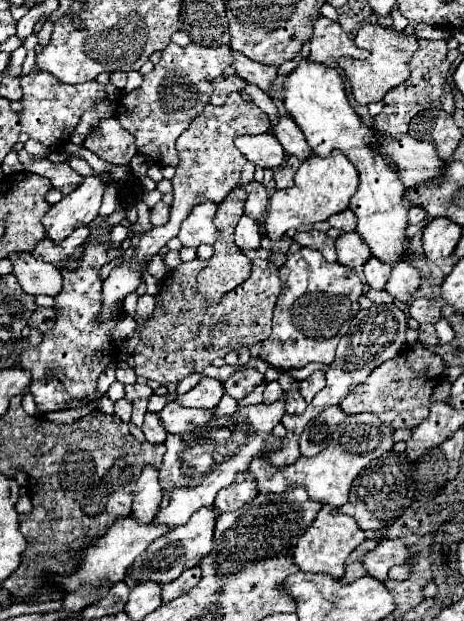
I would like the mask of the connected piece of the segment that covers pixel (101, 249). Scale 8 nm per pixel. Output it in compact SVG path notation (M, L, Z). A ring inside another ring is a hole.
M96 239L88 241L84 247L84 255L78 263L70 263L70 267L62 269L64 289L56 295L56 325L54 329L44 335L42 343L30 347L20 357L24 369L32 371L30 393L34 395L36 407L40 413L50 413L64 409L64 405L72 399L94 395L96 381L106 369L108 363L116 361L116 351L110 345L110 331L116 325L120 313L106 321L98 323L98 311L102 311L102 281L98 277L100 267L108 263L106 245L98 243Z

